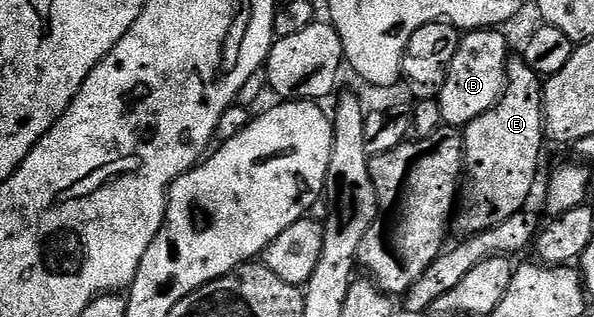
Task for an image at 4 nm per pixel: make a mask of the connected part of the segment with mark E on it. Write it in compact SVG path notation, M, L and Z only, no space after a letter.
M515 56L507 63L507 85L503 88L503 95L499 102L489 112L477 116L462 131L463 136L463 168L465 181L461 186L461 197L457 202L457 209L453 215L453 230L459 236L480 234L497 224L501 220L509 220L519 210L528 205L527 197L535 186L535 173L539 170L539 153L543 150L545 135L543 132L543 82L540 75L525 64L522 57Z

